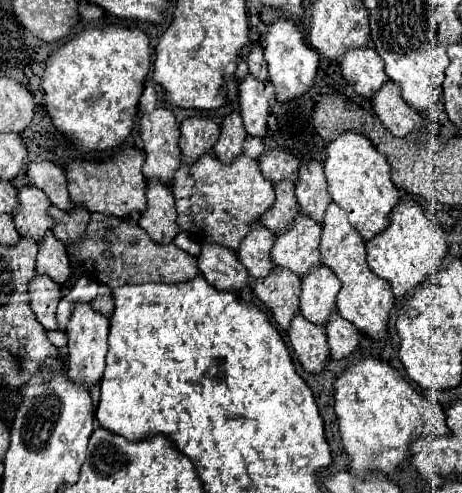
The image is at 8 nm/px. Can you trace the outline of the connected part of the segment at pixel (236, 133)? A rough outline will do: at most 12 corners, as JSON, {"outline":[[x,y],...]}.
{"outline":[[239,112],[223,120],[213,154],[229,164],[243,152]]}

